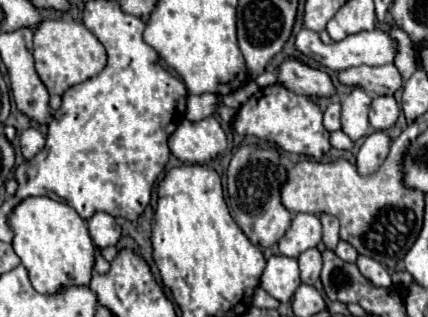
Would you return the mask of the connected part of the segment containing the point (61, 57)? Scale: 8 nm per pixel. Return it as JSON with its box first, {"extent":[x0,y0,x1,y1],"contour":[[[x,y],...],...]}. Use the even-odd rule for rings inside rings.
{"extent":[34,16,106,94],"contour":[[[70,16],[64,20],[42,20],[36,24],[34,32],[34,66],[42,80],[42,84],[48,88],[48,94],[62,94],[70,86],[80,84],[94,74],[98,74],[106,64],[106,50],[98,42],[98,38],[84,26],[74,22]]]}

